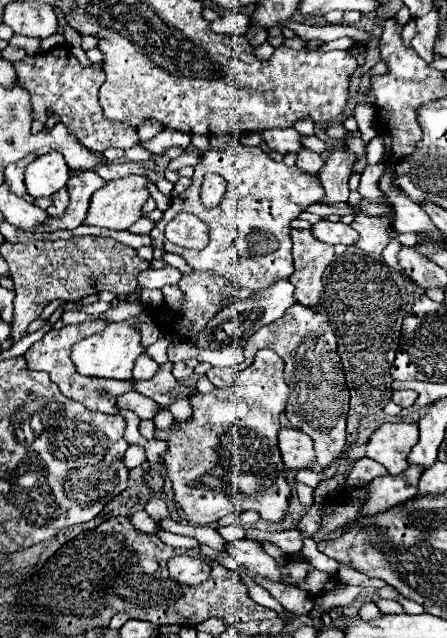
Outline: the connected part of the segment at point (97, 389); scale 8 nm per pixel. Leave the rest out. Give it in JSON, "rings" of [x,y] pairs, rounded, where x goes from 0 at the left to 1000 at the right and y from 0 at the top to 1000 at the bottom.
{"rings":[[[215,498],[215,502],[197,502],[197,505],[143,511],[143,514],[134,514],[134,517],[116,517],[116,520],[107,520],[89,536],[81,536],[81,539],[67,542],[67,549],[54,555],[58,571],[63,571],[67,580],[98,580],[98,583],[107,583],[107,586],[112,586],[112,596],[116,596],[121,602],[130,602],[130,608],[134,608],[134,614],[139,614],[143,621],[152,621],[152,624],[161,624],[161,627],[170,627],[170,630],[183,630],[192,639],[219,643],[219,646],[233,646],[233,649],[268,649],[268,652],[282,658],[282,665],[286,665],[277,687],[282,687],[291,696],[322,696],[327,715],[331,715],[331,724],[336,724],[336,727],[362,727],[362,718],[367,718],[367,712],[371,712],[371,705],[376,705],[376,702],[371,702],[371,693],[358,693],[358,690],[340,690],[340,693],[336,693],[336,690],[318,687],[313,677],[309,677],[313,655],[309,655],[300,646],[260,636],[264,621],[273,621],[277,614],[300,611],[300,596],[246,596],[246,592],[197,592],[197,589],[183,589],[183,586],[170,580],[170,574],[166,574],[166,567],[161,567],[161,561],[157,561],[161,542],[166,542],[170,536],[179,536],[179,533],[188,533],[188,530],[215,524],[215,520],[228,520],[237,511],[242,511],[242,505],[237,505],[233,498]]]}

